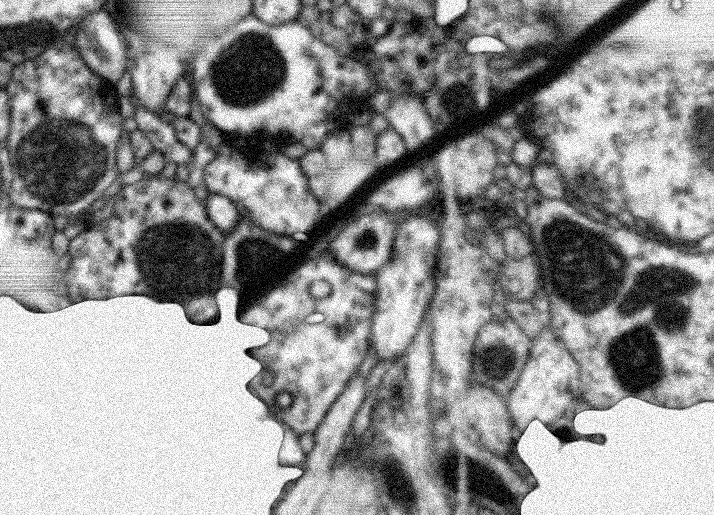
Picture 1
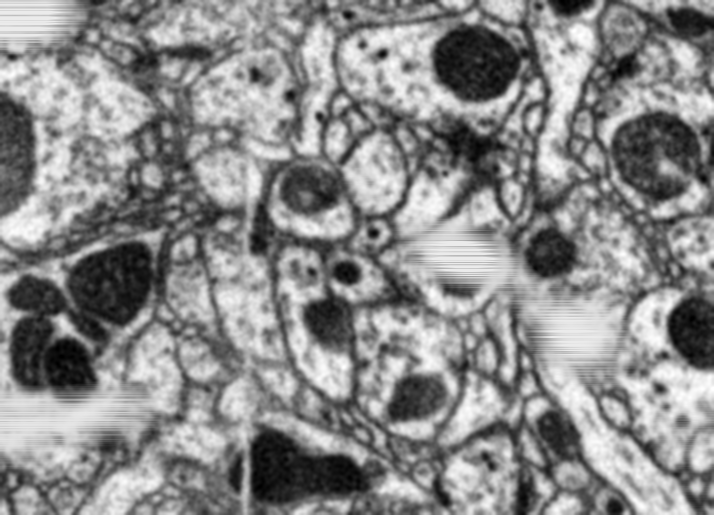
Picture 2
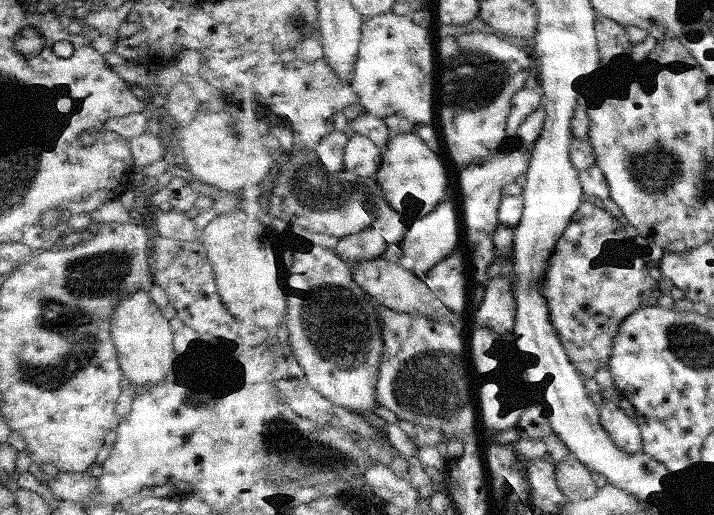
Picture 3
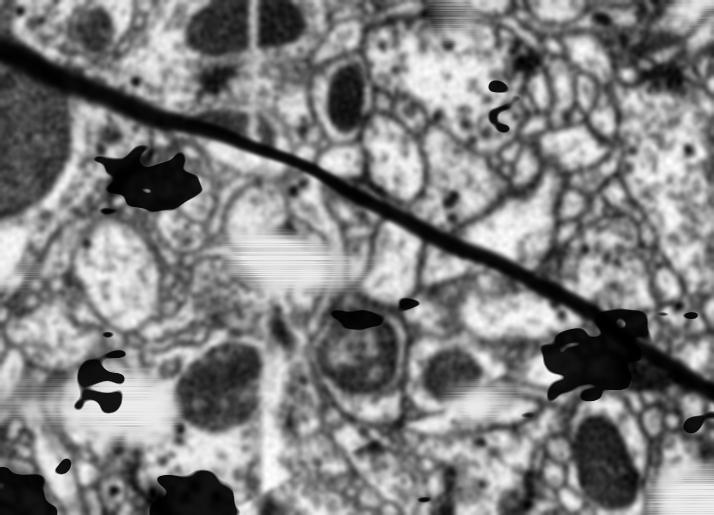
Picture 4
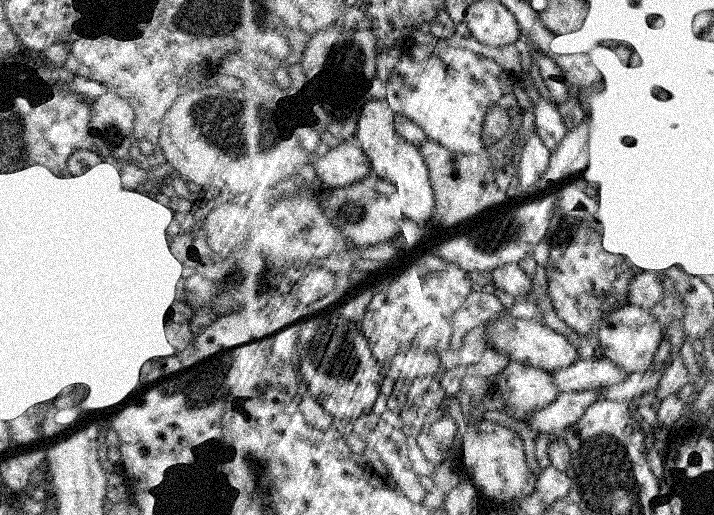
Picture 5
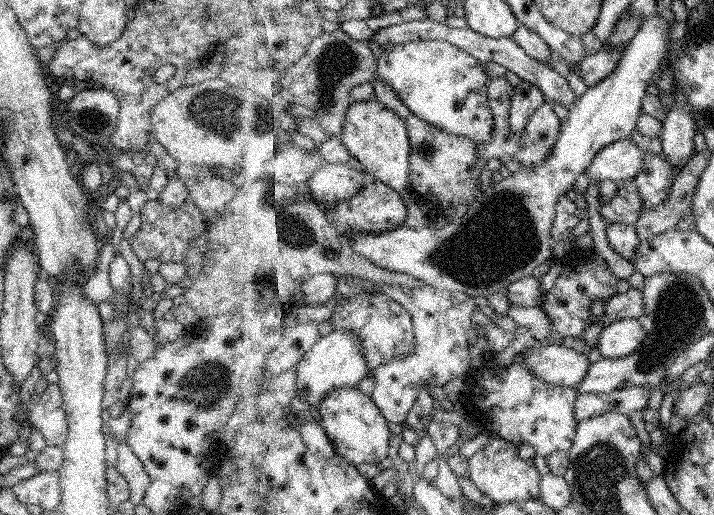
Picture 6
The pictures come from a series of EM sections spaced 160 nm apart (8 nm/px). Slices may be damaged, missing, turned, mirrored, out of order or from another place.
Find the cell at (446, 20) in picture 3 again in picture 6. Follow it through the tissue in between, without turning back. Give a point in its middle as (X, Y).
(488, 14)

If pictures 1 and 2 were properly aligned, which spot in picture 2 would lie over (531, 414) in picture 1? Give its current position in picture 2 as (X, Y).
(177, 420)

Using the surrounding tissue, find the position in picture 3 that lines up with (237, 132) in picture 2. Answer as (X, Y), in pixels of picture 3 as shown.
(238, 120)

